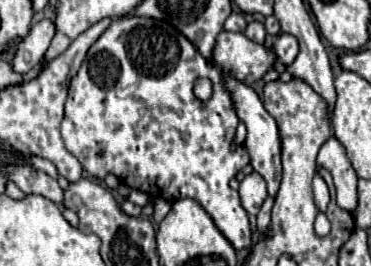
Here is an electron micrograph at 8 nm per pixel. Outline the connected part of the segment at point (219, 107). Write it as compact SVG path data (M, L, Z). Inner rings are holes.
M121 16L115 18L89 48L85 62L71 80L61 136L65 148L91 176L99 178L115 174L129 188L137 188L149 196L165 198L169 202L193 198L213 218L215 226L231 242L231 246L235 250L243 250L251 246L249 214L239 202L239 192L229 186L231 178L249 164L245 146L237 146L235 152L231 150L237 124L239 118L233 110L231 96L223 88L221 70L209 64L177 28L163 20ZM197 78L209 78L213 84L213 96L205 102L193 94Z

